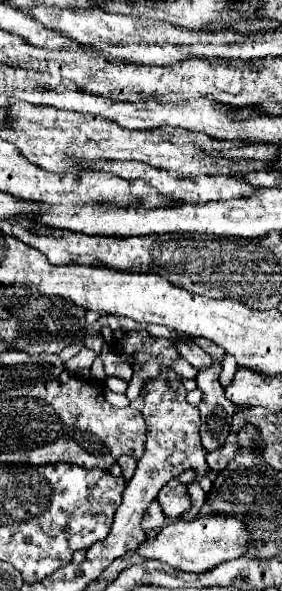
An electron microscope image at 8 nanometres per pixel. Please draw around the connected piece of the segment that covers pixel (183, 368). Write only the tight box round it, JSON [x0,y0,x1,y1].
[174,359,196,379]

